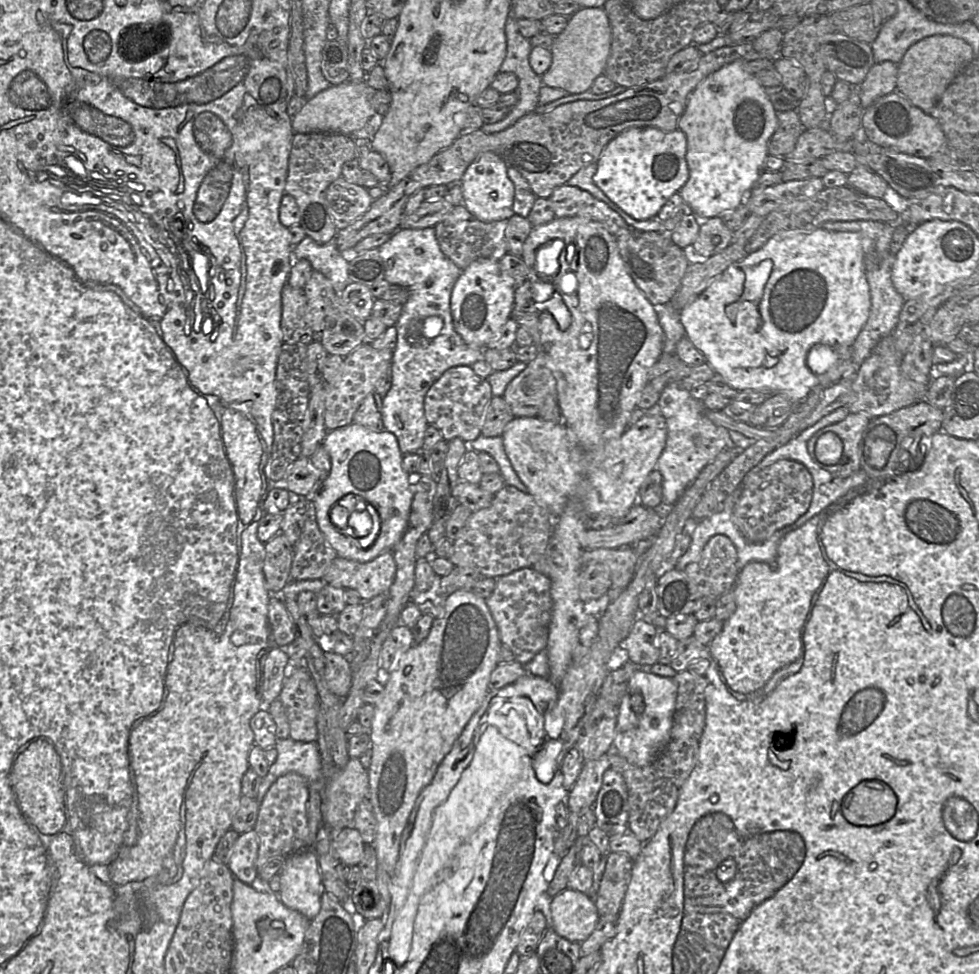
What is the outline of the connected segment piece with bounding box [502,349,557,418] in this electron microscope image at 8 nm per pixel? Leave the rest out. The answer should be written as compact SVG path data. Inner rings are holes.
M539 349L537 357L507 385L502 397L516 418L537 417L549 394L557 394L556 379L546 367L545 352Z

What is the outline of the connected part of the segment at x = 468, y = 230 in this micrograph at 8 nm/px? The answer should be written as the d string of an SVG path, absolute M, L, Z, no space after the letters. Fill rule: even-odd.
M461 204L454 206L434 228L442 252L461 270L464 270L477 259L501 260L508 252L506 240L507 223L508 219L483 222L477 219L464 204Z

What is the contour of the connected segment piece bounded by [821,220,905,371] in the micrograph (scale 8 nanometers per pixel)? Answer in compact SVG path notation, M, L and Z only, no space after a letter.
M873 220L858 221L829 221L821 225L821 228L829 231L837 232L857 232L863 239L863 248L866 254L865 271L866 278L870 287L871 309L869 317L851 346L851 362L853 371L856 370L872 353L876 345L881 339L892 334L900 316L900 312L904 306L905 299L895 289L892 281L893 257L889 250L879 253L877 251L877 240L880 237L886 223Z

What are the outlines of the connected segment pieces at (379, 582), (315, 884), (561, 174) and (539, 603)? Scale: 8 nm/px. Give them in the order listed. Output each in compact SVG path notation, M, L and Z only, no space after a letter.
M385 551L372 561L361 563L336 557L322 580L343 589L355 589L362 601L387 594L394 582L396 563L391 551Z
M313 849L285 857L280 876L279 899L307 920L313 920L320 910L324 892L319 862Z
M751 42L726 46L703 54L698 63L685 72L671 73L656 81L625 90L623 93L603 100L579 100L558 106L546 113L535 111L526 114L512 126L503 131L486 134L481 128L461 134L449 147L437 153L432 159L415 168L398 184L388 189L381 197L373 200L369 209L346 228L338 230L334 239L340 252L353 248L360 240L374 234L394 233L400 228L407 200L419 189L433 185L446 185L452 181L461 180L468 166L482 153L493 152L501 157L507 166L518 170L528 181L537 197L549 198L553 191L566 182L580 169L597 163L604 148L618 134L629 128L653 127L664 132L678 129L678 120L686 108L688 96L710 74L725 65L740 62L743 69L755 75L761 70L773 69L774 59L761 57L753 48Z
M532 567L495 579L495 588L486 604L498 628L501 643L513 652L516 662L526 665L547 646L553 608L551 580Z

